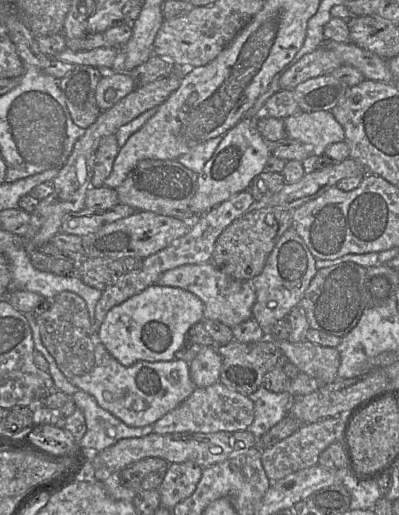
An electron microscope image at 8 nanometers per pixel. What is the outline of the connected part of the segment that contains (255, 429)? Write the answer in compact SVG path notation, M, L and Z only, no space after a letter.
M261 385L249 398L254 403L255 418L247 430L258 439L288 414L294 397L289 392L272 392Z

